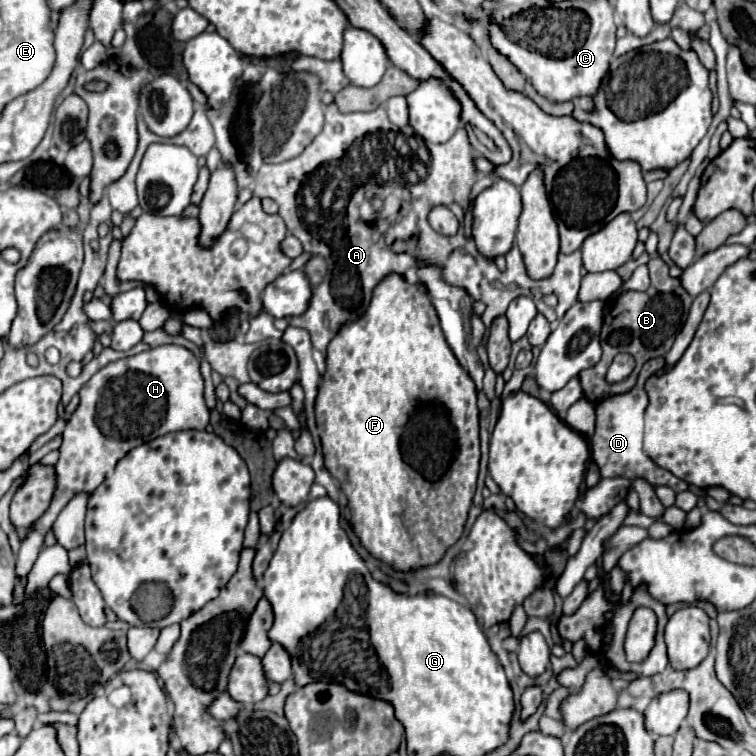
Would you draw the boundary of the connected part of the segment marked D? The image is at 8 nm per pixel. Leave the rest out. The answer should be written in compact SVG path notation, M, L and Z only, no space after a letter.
M654 358L648 360L638 376L636 386L620 396L608 398L600 404L596 404L596 432L590 440L590 454L592 460L598 464L600 474L604 478L614 478L614 476L624 476L628 480L634 480L638 476L646 478L652 486L670 486L672 490L678 490L680 478L676 478L672 472L656 466L656 462L652 462L652 458L648 458L644 454L642 448L642 438L644 438L644 410L648 406L648 396L644 390L644 382L660 372L664 368L664 358Z

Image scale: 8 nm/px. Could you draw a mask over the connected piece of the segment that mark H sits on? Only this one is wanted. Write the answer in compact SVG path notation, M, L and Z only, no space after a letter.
M164 344L150 350L144 350L136 356L110 362L102 370L98 370L80 390L80 406L72 414L72 418L66 424L66 430L62 434L62 446L60 446L60 460L54 466L56 468L56 490L52 496L52 502L48 510L32 524L30 532L22 540L18 562L16 562L16 586L14 586L14 602L12 606L20 606L24 600L24 582L44 546L44 536L52 528L56 516L64 508L64 504L78 492L94 492L106 478L110 470L114 470L116 462L126 456L132 448L142 446L158 436L164 436L168 432L178 430L204 430L210 420L210 410L204 404L204 378L200 374L200 360L184 346L178 344Z

